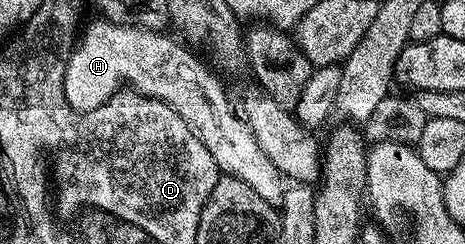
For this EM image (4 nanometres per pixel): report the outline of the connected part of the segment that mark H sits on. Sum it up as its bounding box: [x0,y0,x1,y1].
[64,20,284,208]

